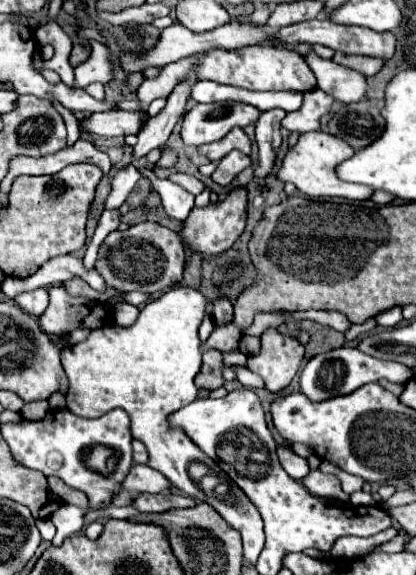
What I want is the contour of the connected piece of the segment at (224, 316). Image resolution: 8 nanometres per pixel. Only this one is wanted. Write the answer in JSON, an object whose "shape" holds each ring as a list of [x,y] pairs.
{"shape":[[[219,297],[215,301],[215,307],[213,307],[213,319],[215,319],[215,325],[227,325],[231,323],[233,319],[233,303],[225,297]]]}

